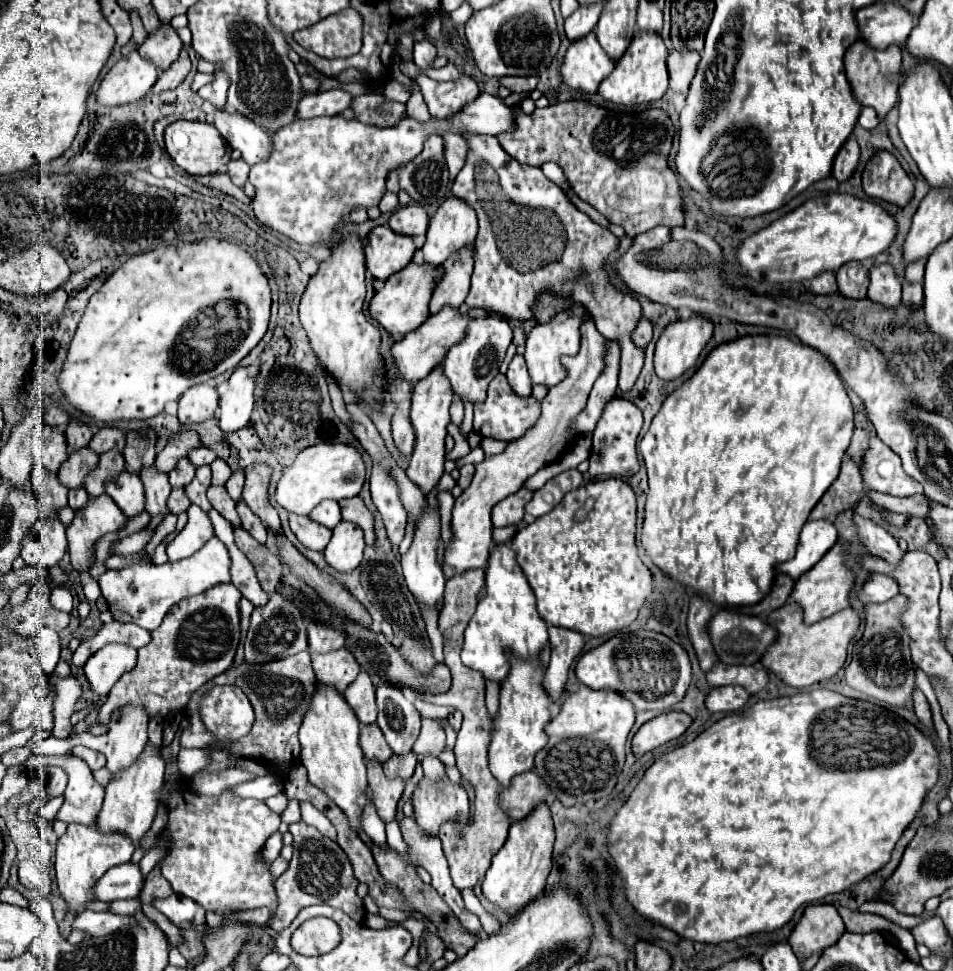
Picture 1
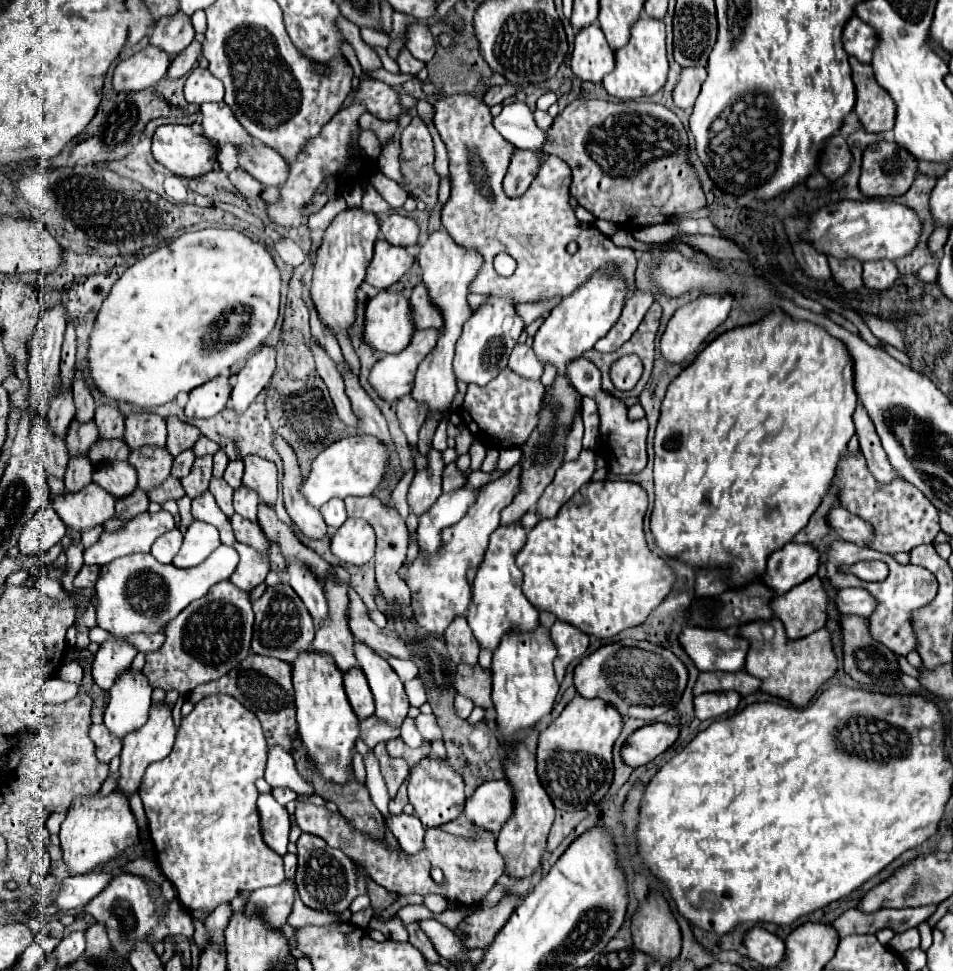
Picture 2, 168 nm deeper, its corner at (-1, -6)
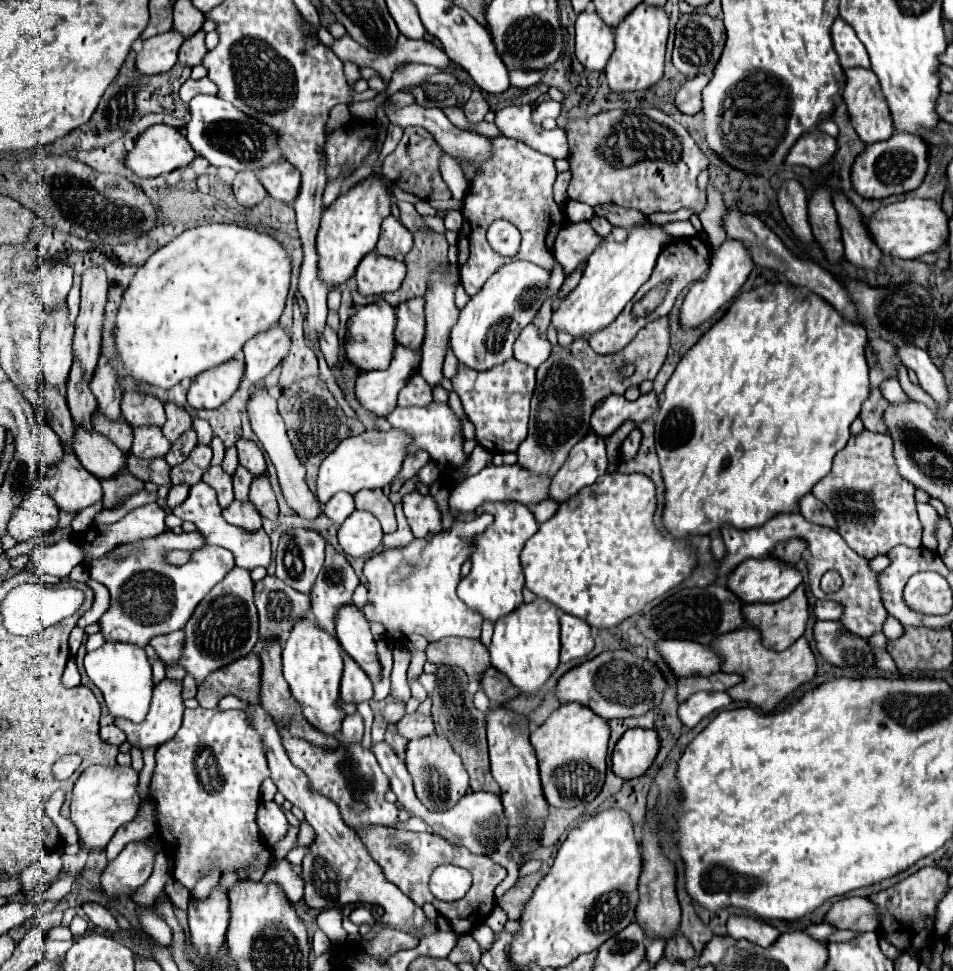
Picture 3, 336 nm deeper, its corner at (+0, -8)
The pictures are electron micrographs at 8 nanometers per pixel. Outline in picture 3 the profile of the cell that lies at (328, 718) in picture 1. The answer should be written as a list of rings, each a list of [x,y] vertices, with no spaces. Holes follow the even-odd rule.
[[[299,620],[289,634],[283,648],[283,676],[291,688],[293,698],[299,702],[303,716],[307,722],[327,734],[335,736],[341,732],[341,720],[345,718],[345,710],[337,704],[339,700],[339,680],[343,672],[341,646],[337,638],[321,632],[311,620]]]

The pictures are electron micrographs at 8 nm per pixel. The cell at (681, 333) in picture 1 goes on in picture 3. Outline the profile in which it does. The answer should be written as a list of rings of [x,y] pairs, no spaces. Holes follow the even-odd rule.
[[[725,240],[719,250],[713,252],[709,272],[703,280],[695,282],[689,290],[689,294],[683,300],[683,306],[679,310],[679,324],[683,330],[695,330],[703,322],[707,322],[717,310],[721,310],[727,302],[733,302],[733,298],[739,294],[741,286],[745,284],[749,272],[753,268],[753,260],[747,252],[747,248],[739,240]]]

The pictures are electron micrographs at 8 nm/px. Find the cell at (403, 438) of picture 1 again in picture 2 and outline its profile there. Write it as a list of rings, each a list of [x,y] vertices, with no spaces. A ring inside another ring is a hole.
[[[410,394],[402,396],[398,400],[398,404],[396,404],[396,416],[400,420],[400,426],[402,426],[402,430],[404,430],[410,446],[416,446],[416,442],[418,442],[418,430],[424,424],[426,414],[428,414],[426,406],[422,406],[420,402],[414,402],[414,398],[410,398]]]

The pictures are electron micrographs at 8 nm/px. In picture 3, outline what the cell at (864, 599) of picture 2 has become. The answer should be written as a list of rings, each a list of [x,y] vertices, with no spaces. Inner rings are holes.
[[[817,600],[815,602],[815,616],[819,620],[839,620],[843,614],[843,604],[833,600]]]

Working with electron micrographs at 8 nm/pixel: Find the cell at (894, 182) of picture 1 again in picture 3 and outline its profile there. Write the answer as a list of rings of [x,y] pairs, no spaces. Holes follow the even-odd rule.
[[[895,132],[885,142],[875,142],[857,156],[851,172],[853,188],[863,198],[887,198],[893,194],[905,194],[915,190],[927,172],[927,142],[917,140],[917,136],[901,136]]]

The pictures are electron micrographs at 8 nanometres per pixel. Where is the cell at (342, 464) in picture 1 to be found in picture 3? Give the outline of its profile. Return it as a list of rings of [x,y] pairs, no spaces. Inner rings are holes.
[[[393,428],[389,432],[365,430],[359,436],[345,438],[337,446],[337,450],[333,450],[319,466],[319,476],[317,476],[319,502],[325,504],[337,492],[357,494],[363,488],[385,488],[399,474],[401,462],[407,454],[407,444],[409,444],[409,436]]]

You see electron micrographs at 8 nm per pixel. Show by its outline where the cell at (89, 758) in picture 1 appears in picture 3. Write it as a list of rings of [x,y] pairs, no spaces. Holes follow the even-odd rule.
[[[111,724],[111,726],[101,728],[101,740],[105,740],[107,744],[113,744],[113,746],[121,746],[125,742],[125,734],[115,724]]]

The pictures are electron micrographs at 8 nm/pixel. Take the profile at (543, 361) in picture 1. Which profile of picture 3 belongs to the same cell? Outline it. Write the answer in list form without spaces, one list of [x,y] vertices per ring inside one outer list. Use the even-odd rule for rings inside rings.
[[[655,224],[631,230],[613,228],[603,244],[589,256],[577,288],[571,290],[569,296],[553,312],[551,326],[555,332],[567,332],[573,338],[589,340],[595,332],[607,328],[607,324],[611,324],[621,314],[635,292],[649,280],[655,260],[667,240],[669,234],[665,234],[661,226]]]

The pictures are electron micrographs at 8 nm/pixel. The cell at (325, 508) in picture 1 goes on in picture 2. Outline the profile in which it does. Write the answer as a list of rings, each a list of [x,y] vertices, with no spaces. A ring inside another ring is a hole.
[[[334,498],[334,500],[326,502],[320,508],[320,512],[322,512],[322,516],[324,516],[324,520],[326,520],[330,530],[340,528],[346,522],[346,518],[348,518],[346,516],[346,508],[344,508],[344,500],[340,500],[340,498]]]

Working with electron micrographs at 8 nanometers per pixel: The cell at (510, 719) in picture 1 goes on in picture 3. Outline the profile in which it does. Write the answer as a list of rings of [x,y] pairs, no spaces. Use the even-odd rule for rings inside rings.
[[[537,598],[531,604],[521,604],[517,612],[511,612],[511,616],[503,616],[501,620],[497,620],[489,654],[491,666],[503,672],[521,696],[535,696],[559,664],[557,608],[553,608],[553,604],[549,604],[547,600]]]

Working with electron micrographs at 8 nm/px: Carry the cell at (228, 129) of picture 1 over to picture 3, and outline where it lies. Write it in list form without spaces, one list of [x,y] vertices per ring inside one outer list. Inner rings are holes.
[[[283,160],[273,162],[265,168],[259,168],[255,174],[263,188],[267,190],[267,194],[273,196],[275,200],[281,200],[285,204],[291,204],[295,200],[301,178],[297,168],[293,168],[289,162]]]

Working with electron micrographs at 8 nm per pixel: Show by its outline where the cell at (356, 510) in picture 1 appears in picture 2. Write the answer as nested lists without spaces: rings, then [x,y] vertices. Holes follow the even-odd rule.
[[[348,496],[344,502],[346,502],[348,516],[364,518],[376,530],[376,538],[378,538],[376,556],[374,556],[374,560],[376,560],[376,582],[378,582],[378,588],[380,588],[380,592],[382,592],[382,596],[386,598],[386,604],[388,604],[388,624],[394,624],[398,620],[398,614],[410,604],[410,588],[398,576],[398,568],[402,566],[402,562],[406,558],[406,548],[408,548],[408,528],[404,524],[404,518],[398,514],[398,510],[386,506],[376,496],[364,496],[364,498]]]

